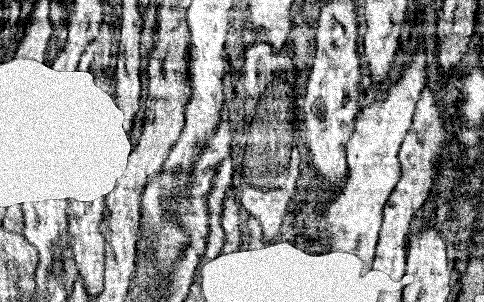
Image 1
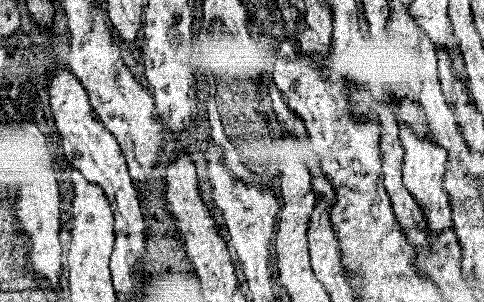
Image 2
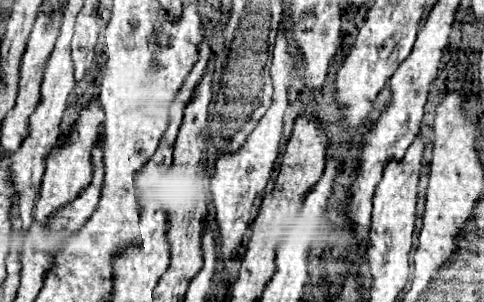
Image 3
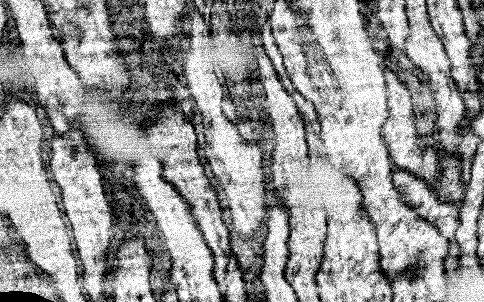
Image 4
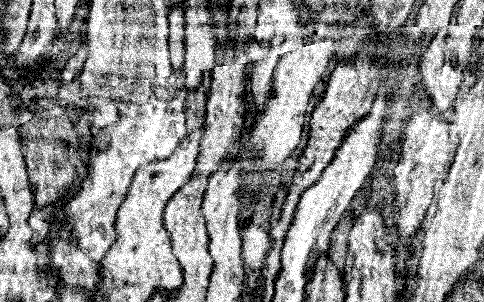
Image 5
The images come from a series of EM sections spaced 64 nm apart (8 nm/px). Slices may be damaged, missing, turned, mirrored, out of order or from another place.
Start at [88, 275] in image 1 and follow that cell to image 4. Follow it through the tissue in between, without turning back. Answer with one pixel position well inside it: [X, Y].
[398, 130]

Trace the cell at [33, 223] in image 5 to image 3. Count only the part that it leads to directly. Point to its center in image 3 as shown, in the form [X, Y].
[38, 251]

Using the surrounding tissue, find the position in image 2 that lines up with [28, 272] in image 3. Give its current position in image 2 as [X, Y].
[457, 267]

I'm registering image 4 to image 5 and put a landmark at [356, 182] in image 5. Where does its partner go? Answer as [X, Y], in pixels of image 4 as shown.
[144, 190]

